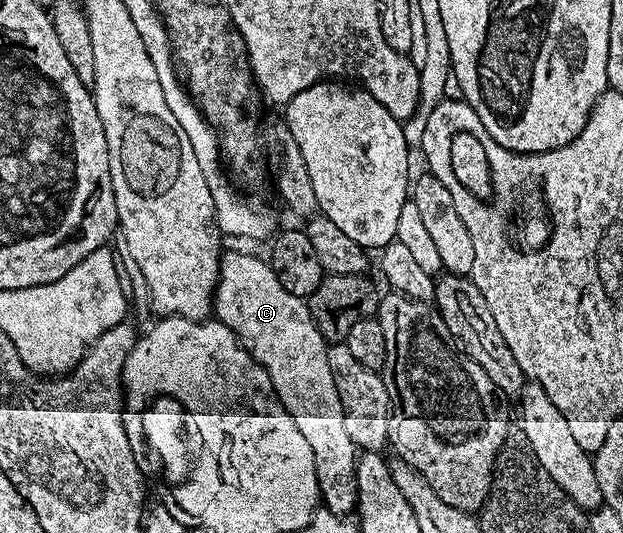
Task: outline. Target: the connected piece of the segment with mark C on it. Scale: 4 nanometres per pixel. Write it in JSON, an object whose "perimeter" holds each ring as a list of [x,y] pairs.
{"perimeter":[[[235,250],[232,254],[224,253],[220,257],[213,314],[218,322],[233,331],[240,344],[250,350],[251,355],[265,368],[275,394],[289,412],[289,416],[293,416],[293,424],[297,424],[301,436],[305,436],[309,448],[313,451],[313,464],[317,468],[317,484],[322,505],[334,514],[350,515],[350,510],[352,513],[356,509],[357,500],[357,447],[345,429],[341,401],[329,368],[329,343],[321,336],[306,301],[282,287],[270,261],[263,259],[262,262],[255,254],[242,254],[241,251]]]}

